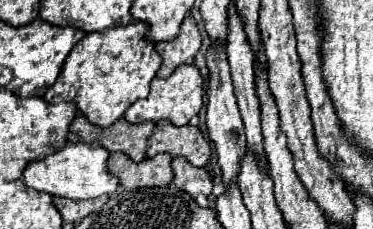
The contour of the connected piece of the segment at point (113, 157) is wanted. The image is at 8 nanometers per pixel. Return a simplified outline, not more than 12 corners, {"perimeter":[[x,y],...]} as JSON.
{"perimeter":[[110,153],[108,169],[128,189],[164,187],[174,179],[172,157],[140,163]]}

